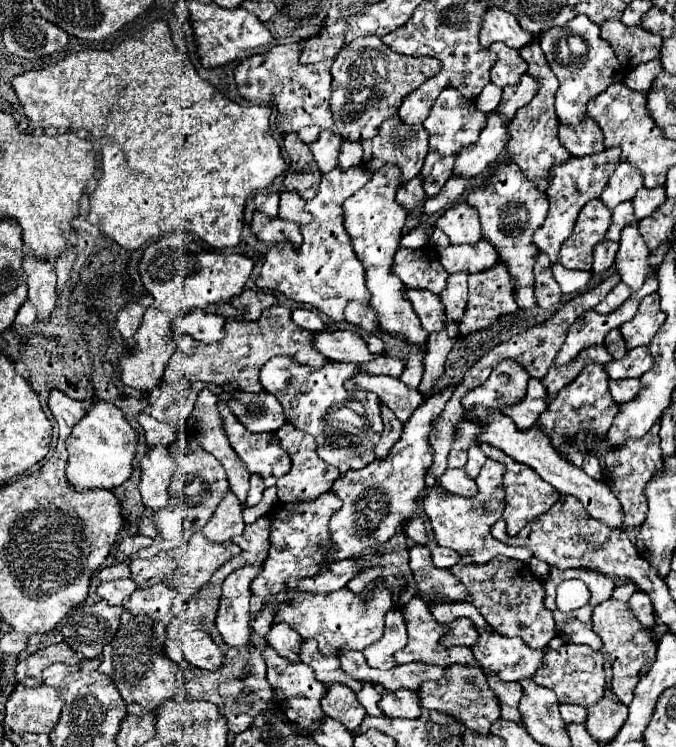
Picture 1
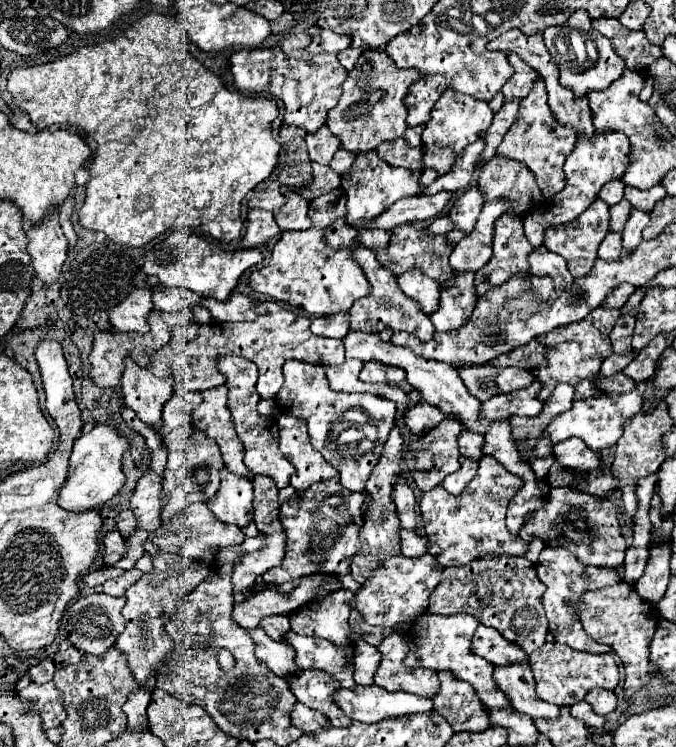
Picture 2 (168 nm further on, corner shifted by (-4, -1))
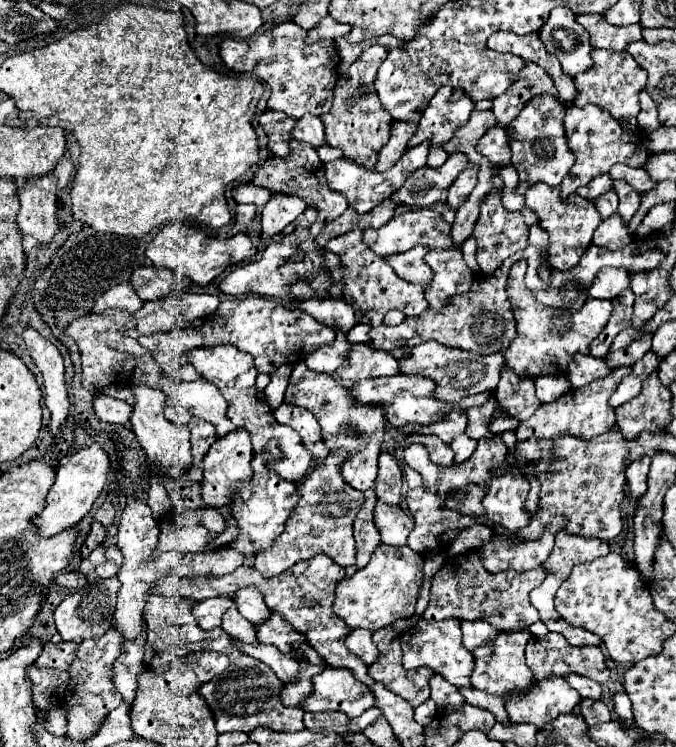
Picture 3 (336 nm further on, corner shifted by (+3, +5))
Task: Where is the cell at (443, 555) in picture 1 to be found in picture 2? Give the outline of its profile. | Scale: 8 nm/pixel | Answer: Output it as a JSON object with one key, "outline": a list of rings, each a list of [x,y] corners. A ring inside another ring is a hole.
{"outline":[[[428,553],[414,559],[404,555],[384,559],[374,569],[370,579],[366,579],[366,583],[362,583],[360,589],[354,593],[352,609],[358,609],[368,625],[378,625],[378,627],[394,627],[398,623],[416,619],[428,609],[428,597],[438,585],[440,575],[442,575],[442,567]]]}

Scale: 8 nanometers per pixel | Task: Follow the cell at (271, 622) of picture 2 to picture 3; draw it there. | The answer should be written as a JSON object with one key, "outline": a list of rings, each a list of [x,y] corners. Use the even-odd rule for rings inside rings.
{"outline":[[[241,589],[235,595],[235,601],[237,601],[239,613],[253,625],[261,625],[271,617],[271,611],[267,609],[263,595],[257,589]]]}

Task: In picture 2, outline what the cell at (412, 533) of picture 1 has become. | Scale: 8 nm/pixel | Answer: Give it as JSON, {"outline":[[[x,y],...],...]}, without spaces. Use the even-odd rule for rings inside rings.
{"outline":[[[402,475],[394,481],[392,499],[394,499],[394,507],[400,517],[402,527],[414,531],[416,529],[416,499],[414,499],[414,493],[412,493],[408,481]]]}

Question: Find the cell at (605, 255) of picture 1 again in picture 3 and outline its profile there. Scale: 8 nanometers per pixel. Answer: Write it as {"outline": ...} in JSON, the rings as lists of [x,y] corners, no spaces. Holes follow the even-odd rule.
{"outline":[[[613,213],[609,219],[605,219],[593,235],[593,245],[605,247],[609,251],[615,251],[619,247],[625,247],[633,241],[633,235],[627,231],[627,225],[619,221],[619,215]]]}

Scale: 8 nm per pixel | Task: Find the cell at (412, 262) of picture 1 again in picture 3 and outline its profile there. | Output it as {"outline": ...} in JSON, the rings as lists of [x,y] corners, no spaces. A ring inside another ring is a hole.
{"outline":[[[411,209],[405,211],[397,217],[393,217],[389,223],[385,223],[379,229],[365,229],[363,233],[363,243],[377,255],[389,257],[395,253],[403,253],[407,249],[413,249],[417,245],[425,245],[429,249],[451,249],[455,247],[451,241],[451,225],[443,221],[441,213],[431,211],[431,209]]]}

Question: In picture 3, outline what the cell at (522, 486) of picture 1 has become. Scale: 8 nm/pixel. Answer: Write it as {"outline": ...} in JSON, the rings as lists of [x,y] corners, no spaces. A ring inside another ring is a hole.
{"outline":[[[491,397],[491,401],[487,401],[487,405],[483,405],[481,409],[469,409],[467,417],[469,417],[469,425],[467,425],[467,435],[475,441],[483,439],[491,439],[493,433],[489,431],[489,423],[493,419],[493,411],[495,411],[495,399]]]}

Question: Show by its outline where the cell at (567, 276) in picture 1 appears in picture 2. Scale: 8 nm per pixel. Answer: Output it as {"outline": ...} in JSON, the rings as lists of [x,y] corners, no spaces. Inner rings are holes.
{"outline":[[[536,247],[528,255],[528,261],[530,261],[530,273],[532,275],[550,277],[554,281],[554,287],[560,289],[560,291],[572,289],[574,277],[570,275],[570,271],[566,267],[566,261],[560,255],[548,251],[546,247]]]}

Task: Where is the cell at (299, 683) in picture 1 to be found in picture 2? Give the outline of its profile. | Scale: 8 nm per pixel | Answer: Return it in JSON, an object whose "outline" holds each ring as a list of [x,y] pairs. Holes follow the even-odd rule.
{"outline":[[[260,627],[248,629],[248,633],[256,645],[256,657],[266,663],[276,675],[288,677],[298,669],[294,663],[294,649],[290,649],[284,641],[272,641]]]}

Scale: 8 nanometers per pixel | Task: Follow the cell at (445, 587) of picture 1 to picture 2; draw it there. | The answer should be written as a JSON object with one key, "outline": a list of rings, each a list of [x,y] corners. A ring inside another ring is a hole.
{"outline":[[[400,527],[400,551],[406,557],[420,557],[426,553],[426,535],[420,531],[406,531]]]}

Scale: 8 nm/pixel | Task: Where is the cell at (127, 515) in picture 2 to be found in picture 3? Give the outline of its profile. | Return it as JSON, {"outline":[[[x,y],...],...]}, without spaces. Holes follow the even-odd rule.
{"outline":[[[101,505],[99,507],[99,511],[95,513],[95,519],[101,523],[101,525],[105,525],[105,527],[109,527],[111,523],[113,523],[113,519],[115,519],[115,507],[113,505]]]}

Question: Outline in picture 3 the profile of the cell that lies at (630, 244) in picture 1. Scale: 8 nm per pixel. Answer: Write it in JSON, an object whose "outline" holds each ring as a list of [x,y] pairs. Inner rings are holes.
{"outline":[[[615,181],[615,191],[619,195],[619,215],[623,223],[629,223],[635,211],[639,209],[639,193],[635,193],[629,185],[623,185],[623,181]]]}

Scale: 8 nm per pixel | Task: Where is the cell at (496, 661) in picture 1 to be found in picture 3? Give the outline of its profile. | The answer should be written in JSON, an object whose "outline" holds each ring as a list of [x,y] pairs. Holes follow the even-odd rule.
{"outline":[[[461,621],[461,631],[463,631],[463,645],[467,651],[475,651],[481,645],[491,643],[499,631],[491,629],[485,621]]]}

